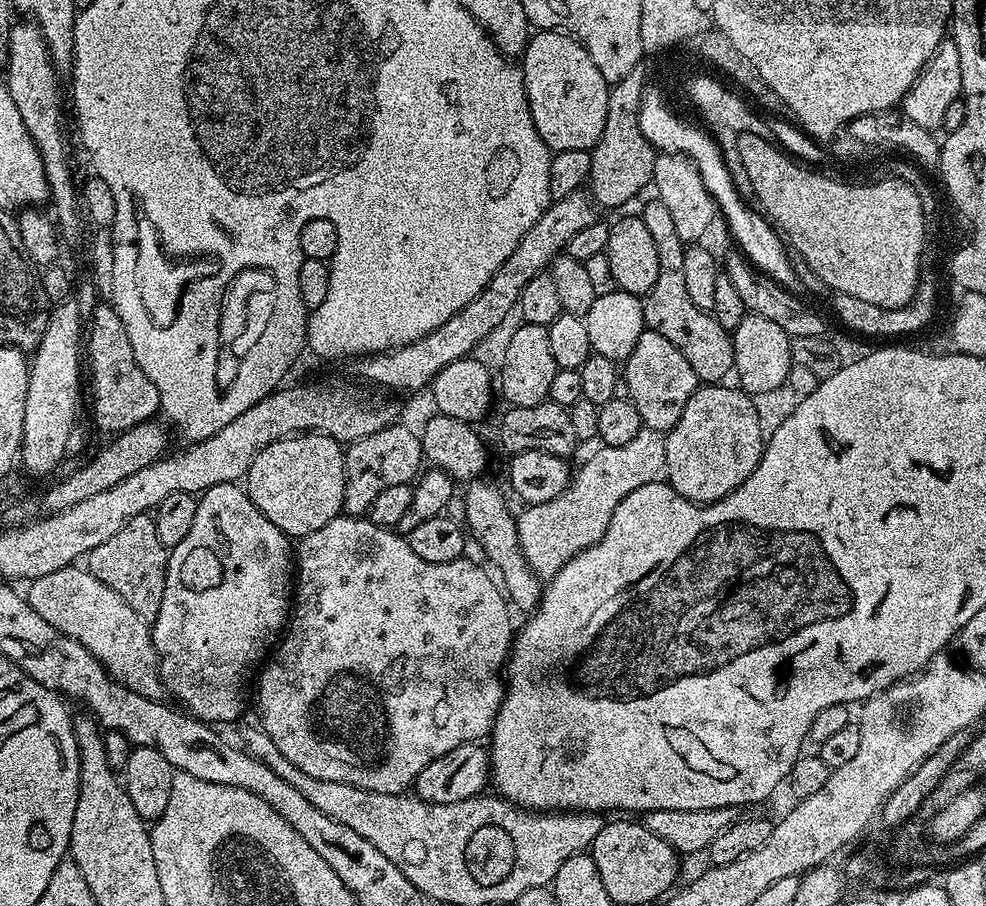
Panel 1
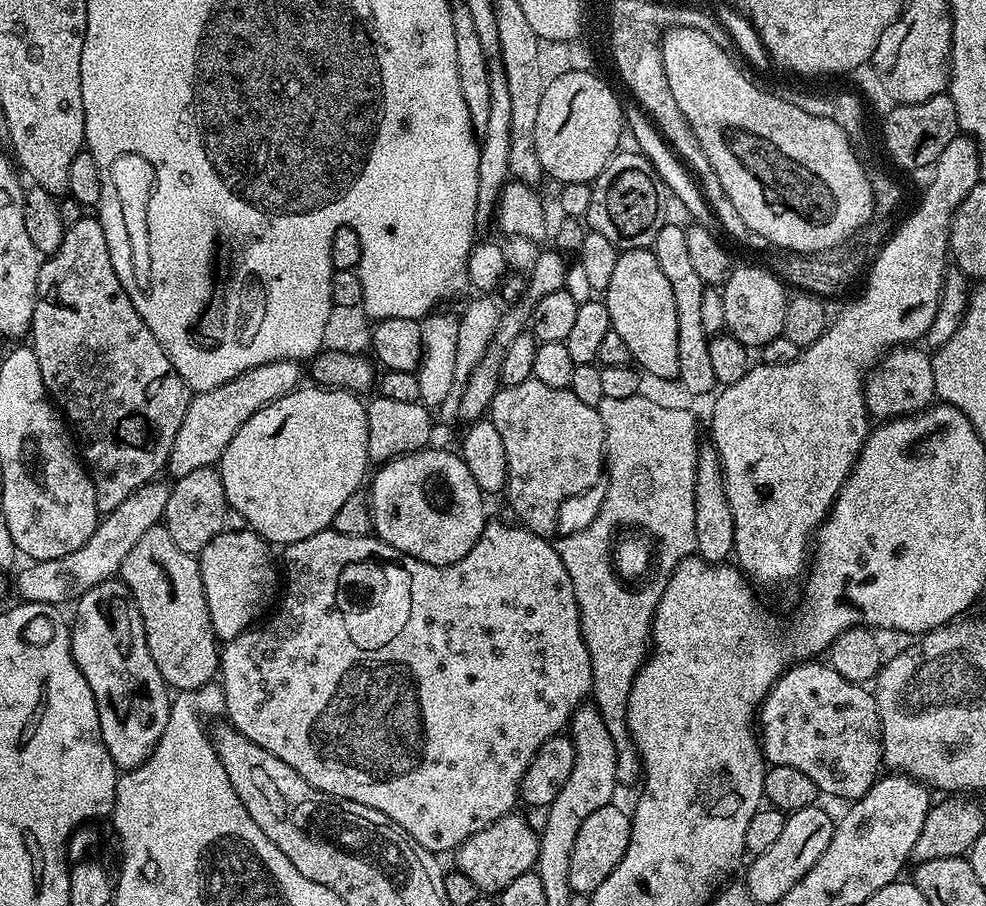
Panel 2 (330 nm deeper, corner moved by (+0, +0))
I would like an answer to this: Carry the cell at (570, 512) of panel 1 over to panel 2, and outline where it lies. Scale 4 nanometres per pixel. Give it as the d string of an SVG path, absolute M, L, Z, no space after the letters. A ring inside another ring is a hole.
M647 394L638 396L631 396L630 398L604 398L600 403L600 417L604 423L604 450L606 453L606 484L608 480L608 489L604 492L604 501L600 504L600 513L585 526L581 532L572 532L569 536L564 536L561 540L555 541L556 553L558 558L562 558L562 566L566 566L566 574L570 574L570 582L574 586L574 598L578 602L578 610L580 611L580 625L582 626L582 638L586 642L586 650L590 654L590 666L592 667L592 695L591 699L594 701L594 706L602 714L602 722L606 722L606 730L610 730L610 738L614 738L616 743L616 782L617 785L632 788L641 783L642 780L642 765L640 762L640 753L636 751L636 744L630 739L628 734L628 699L630 698L630 690L634 678L640 672L641 666L650 655L650 641L652 639L652 619L656 613L658 602L664 593L664 584L660 583L655 587L649 587L645 591L640 592L640 595L633 595L628 592L620 592L616 586L612 586L612 576L609 575L608 563L602 562L606 558L605 548L611 545L612 540L609 538L608 533L612 530L613 526L620 522L635 522L647 524L656 532L656 536L660 540L660 561L662 562L662 570L666 574L670 574L676 569L687 556L693 555L696 552L696 534L694 522L694 486L696 485L696 463L700 457L700 449L702 441L696 437L696 416L688 408L671 408L668 404L659 404L656 400L651 400Z

